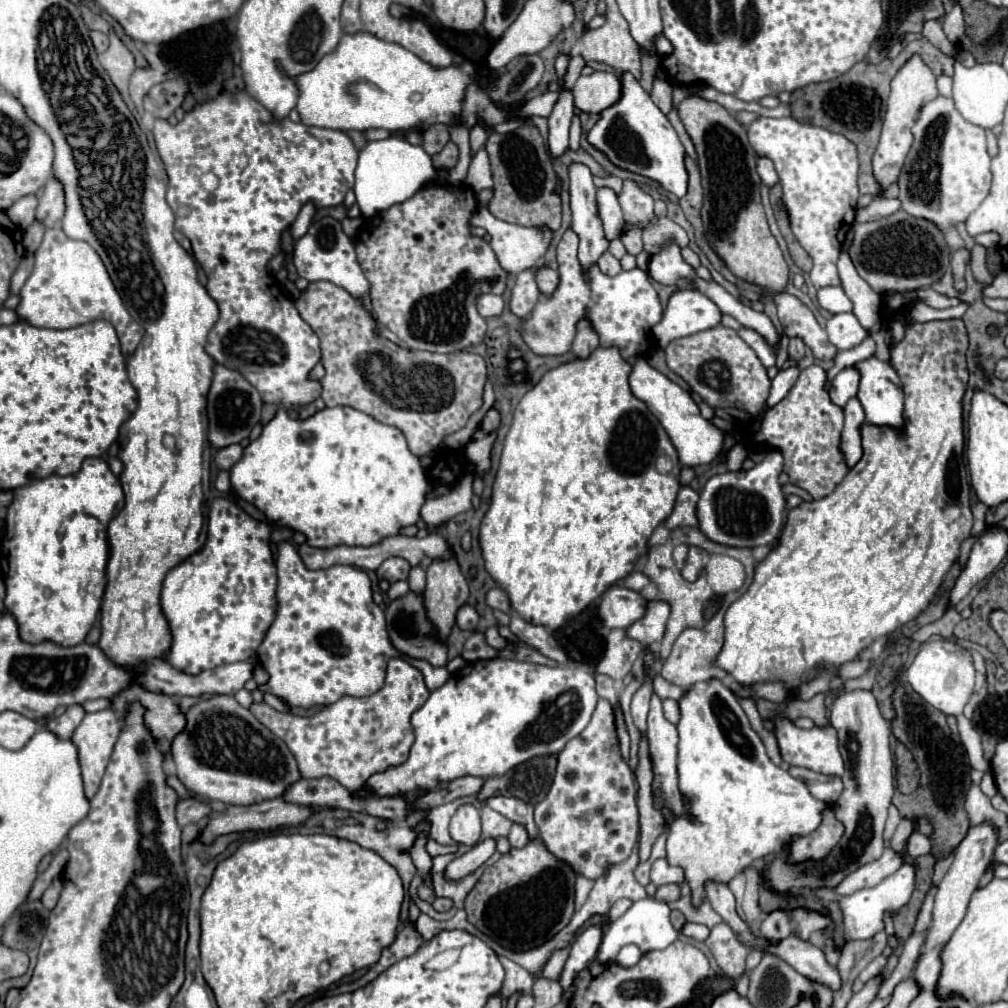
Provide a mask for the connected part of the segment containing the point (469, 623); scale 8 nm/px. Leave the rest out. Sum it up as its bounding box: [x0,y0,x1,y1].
[456,606,478,630]

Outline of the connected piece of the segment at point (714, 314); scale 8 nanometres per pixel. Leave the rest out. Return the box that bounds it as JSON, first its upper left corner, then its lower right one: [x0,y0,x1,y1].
[652,290,722,348]

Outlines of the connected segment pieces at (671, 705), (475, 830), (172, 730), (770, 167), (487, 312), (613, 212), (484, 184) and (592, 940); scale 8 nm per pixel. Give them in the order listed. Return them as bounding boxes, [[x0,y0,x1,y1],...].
[[664,700,680,724],[450,804,480,846],[112,684,186,742],[758,158,778,188],[476,294,504,318],[596,188,626,242],[466,146,492,192],[560,914,610,990]]

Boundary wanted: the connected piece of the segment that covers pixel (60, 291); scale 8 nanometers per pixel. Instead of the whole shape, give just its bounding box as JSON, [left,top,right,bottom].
[16,228,144,354]

